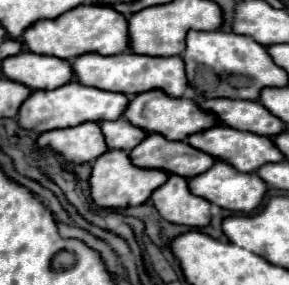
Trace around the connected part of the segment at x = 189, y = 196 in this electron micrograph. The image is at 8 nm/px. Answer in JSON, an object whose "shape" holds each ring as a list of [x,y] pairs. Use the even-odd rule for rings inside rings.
{"shape":[[[169,175],[167,183],[153,191],[151,201],[159,215],[169,223],[201,229],[211,221],[211,203],[195,197],[187,187],[187,179],[181,179],[179,175]]]}

